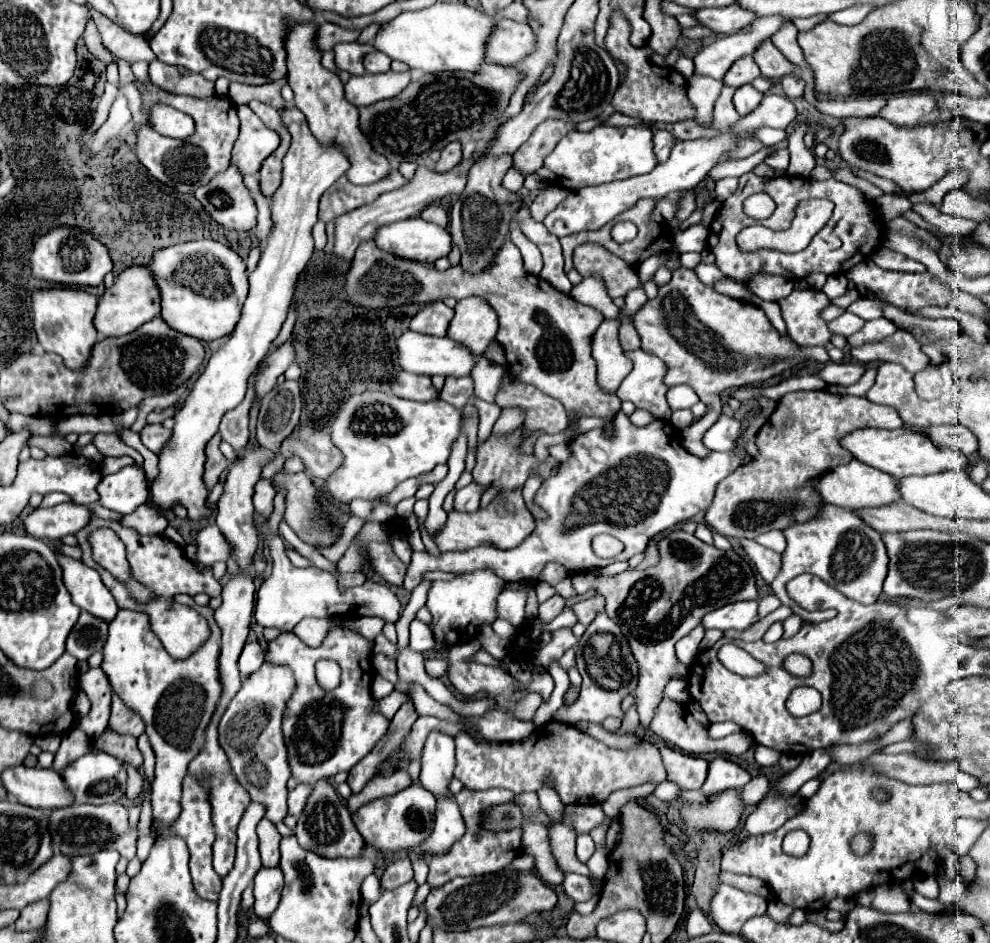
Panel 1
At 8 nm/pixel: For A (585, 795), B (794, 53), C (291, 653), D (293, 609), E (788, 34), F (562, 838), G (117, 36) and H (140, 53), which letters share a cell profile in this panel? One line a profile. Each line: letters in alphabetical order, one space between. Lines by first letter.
A
B E
C
D
F
G H

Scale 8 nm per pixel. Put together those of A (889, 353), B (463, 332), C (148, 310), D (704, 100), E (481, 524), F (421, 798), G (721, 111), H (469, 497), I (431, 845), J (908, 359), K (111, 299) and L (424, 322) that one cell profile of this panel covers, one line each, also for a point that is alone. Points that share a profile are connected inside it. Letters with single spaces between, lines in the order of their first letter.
A J
B
C K
D
E
F
G
H
I
L

